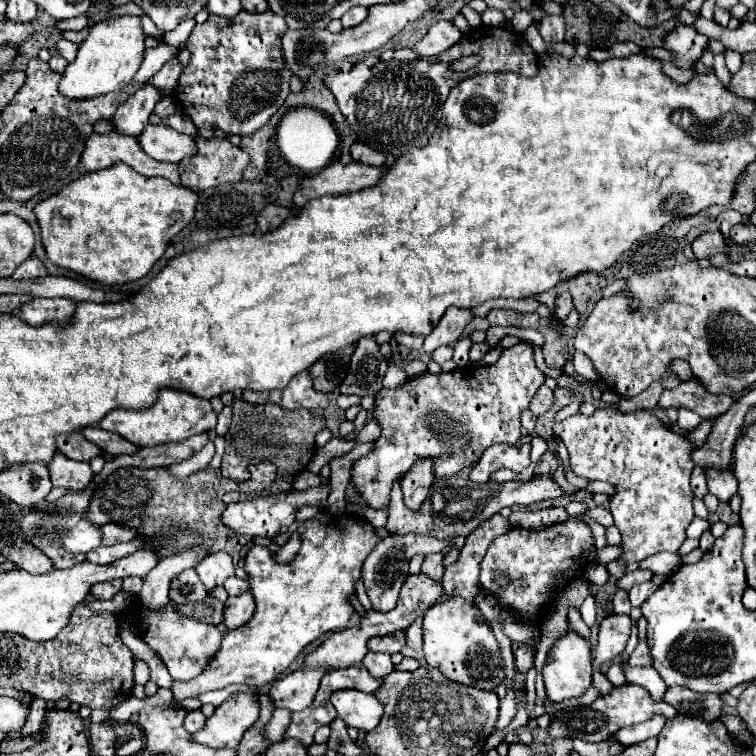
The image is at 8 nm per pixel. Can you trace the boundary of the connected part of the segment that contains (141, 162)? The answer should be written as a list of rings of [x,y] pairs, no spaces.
[[[113,131],[109,135],[93,133],[87,139],[87,145],[85,145],[85,151],[81,157],[81,165],[87,171],[99,171],[99,169],[107,169],[115,163],[127,163],[129,167],[133,167],[135,171],[139,171],[145,177],[165,177],[177,185],[181,183],[177,165],[161,163],[161,161],[147,157],[139,149],[137,137],[119,137]]]

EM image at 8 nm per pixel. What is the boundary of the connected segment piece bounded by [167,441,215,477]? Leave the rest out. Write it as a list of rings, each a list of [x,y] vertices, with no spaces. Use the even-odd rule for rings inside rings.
[[[209,441],[199,453],[195,453],[195,455],[191,455],[187,461],[183,461],[181,465],[171,465],[171,467],[167,467],[173,475],[177,475],[177,477],[187,477],[187,475],[191,475],[191,473],[195,473],[195,471],[201,471],[201,469],[205,469],[207,465],[209,465],[209,461],[213,459],[213,455],[215,455],[215,447],[213,447],[213,443]]]

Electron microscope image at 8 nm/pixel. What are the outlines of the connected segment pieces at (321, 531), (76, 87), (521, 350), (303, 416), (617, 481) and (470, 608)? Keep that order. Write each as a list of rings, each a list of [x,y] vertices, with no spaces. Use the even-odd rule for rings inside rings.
[[[320,509],[312,519],[305,521],[303,545],[291,563],[279,565],[267,547],[253,545],[245,557],[245,569],[251,575],[249,587],[257,603],[253,619],[223,635],[215,657],[207,661],[205,669],[197,677],[191,681],[173,681],[173,697],[183,701],[187,697],[223,689],[231,683],[265,687],[279,679],[279,675],[291,667],[311,641],[323,633],[347,627],[347,621],[353,615],[347,597],[355,593],[361,565],[377,543],[379,537],[371,523]]]
[[[123,15],[97,23],[95,27],[91,27],[87,39],[81,43],[75,61],[67,65],[59,81],[61,95],[69,99],[91,99],[123,89],[133,81],[143,61],[143,51],[145,51],[143,41],[145,41],[145,33],[141,29],[139,17]]]
[[[517,343],[505,349],[495,365],[437,375],[421,373],[395,389],[377,391],[373,417],[381,425],[381,435],[373,449],[353,463],[351,483],[369,507],[387,509],[393,483],[405,477],[413,463],[431,459],[435,477],[451,477],[479,461],[489,445],[515,445],[521,437],[519,415],[543,381],[543,373],[535,367],[533,347]]]
[[[235,399],[233,405],[233,421],[231,429],[225,435],[227,449],[223,455],[221,473],[225,477],[245,481],[249,477],[249,465],[259,461],[271,461],[277,465],[277,481],[271,485],[271,491],[291,489],[293,479],[307,469],[311,457],[315,455],[315,433],[325,429],[325,421],[313,417],[307,409],[297,411],[283,411],[283,407],[267,403],[267,405],[253,405],[243,399]],[[275,421],[275,425],[271,425]]]
[[[599,407],[591,417],[575,413],[565,421],[555,421],[553,431],[567,445],[571,469],[577,477],[607,481],[615,487],[615,495],[609,497],[609,503],[611,503],[609,511],[623,535],[621,555],[617,557],[619,561],[639,563],[655,553],[678,551],[681,543],[685,541],[685,529],[693,519],[693,503],[691,503],[693,491],[689,487],[689,479],[695,467],[695,463],[691,461],[691,453],[695,451],[695,445],[685,435],[675,433],[651,411],[621,413],[615,407]]]
[[[463,597],[445,599],[425,613],[423,653],[427,665],[437,667],[447,679],[467,687],[475,687],[481,691],[495,691],[495,687],[501,685],[505,679],[499,643],[491,627],[481,623],[481,609],[475,603],[467,603]]]

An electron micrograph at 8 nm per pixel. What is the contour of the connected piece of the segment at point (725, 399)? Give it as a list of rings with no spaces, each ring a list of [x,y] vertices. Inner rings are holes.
[[[689,379],[685,383],[679,383],[675,389],[665,389],[657,405],[661,409],[685,407],[689,411],[695,411],[701,419],[715,419],[733,405],[733,397],[707,393],[707,389],[699,385],[699,381]]]

